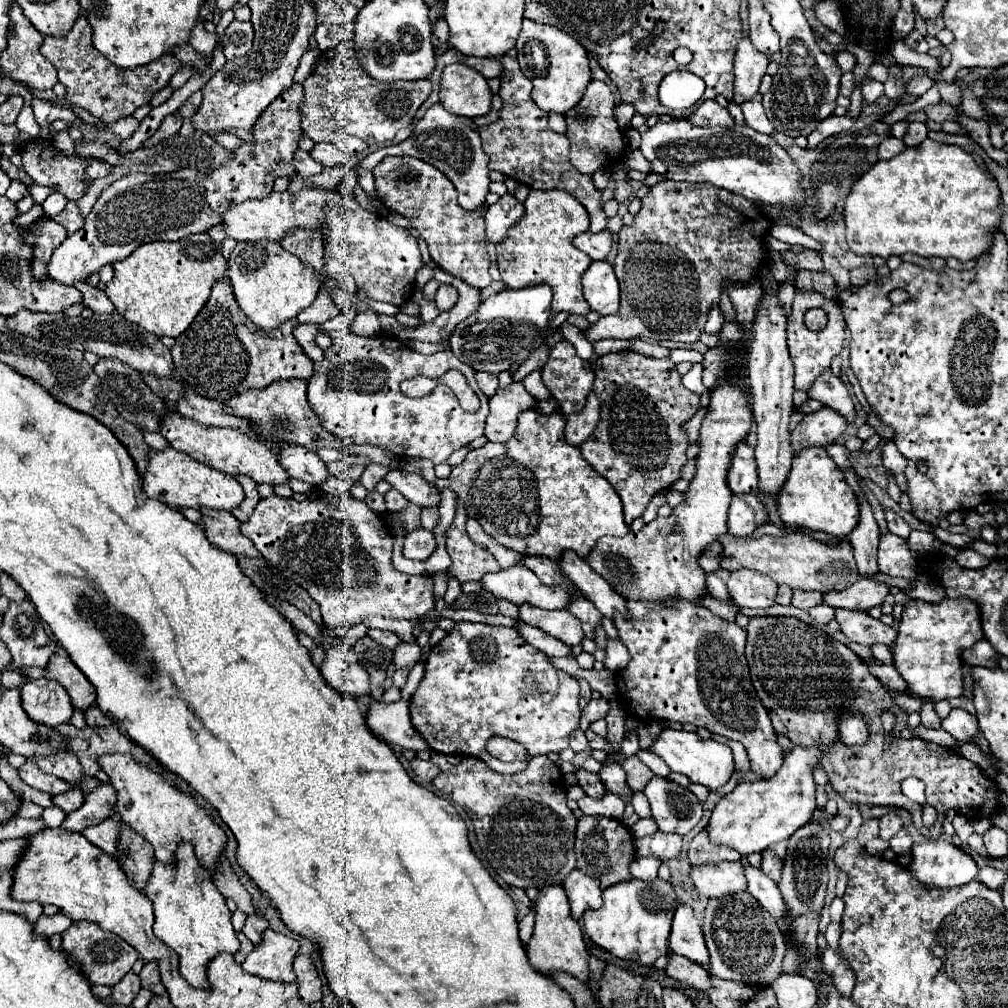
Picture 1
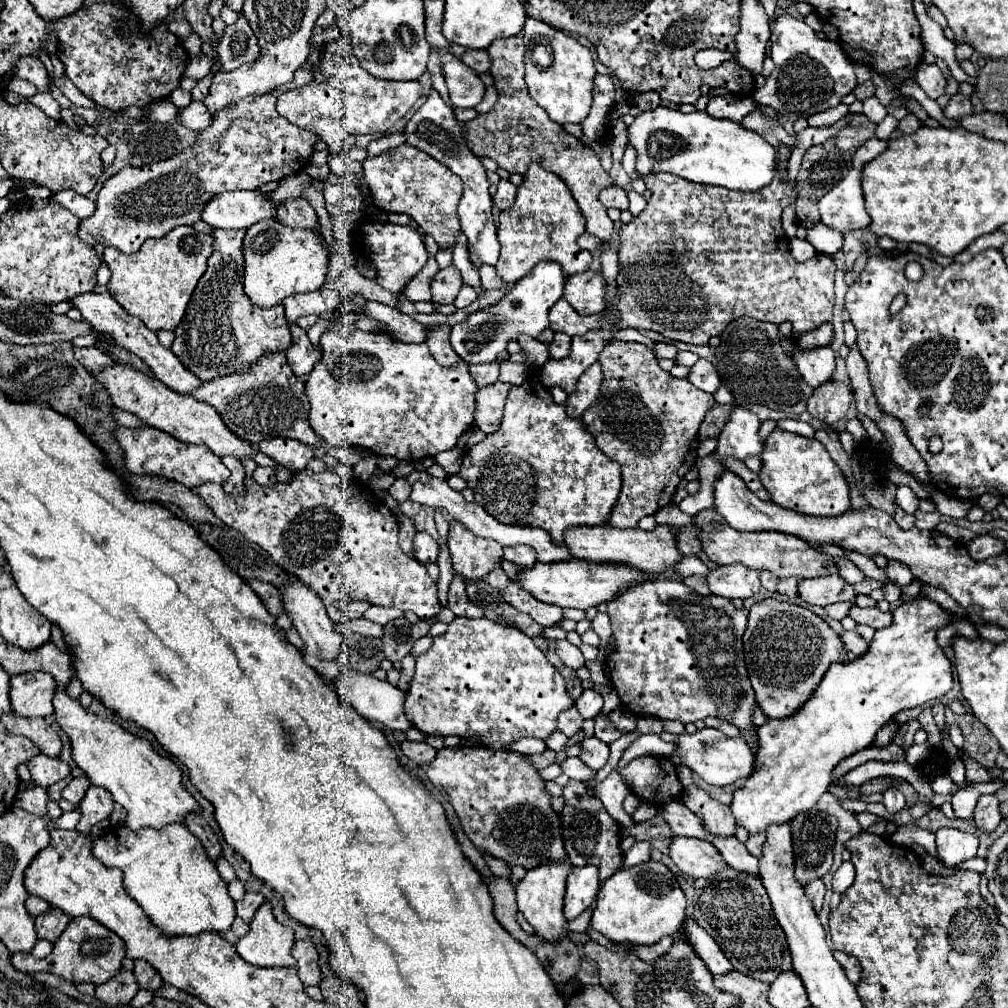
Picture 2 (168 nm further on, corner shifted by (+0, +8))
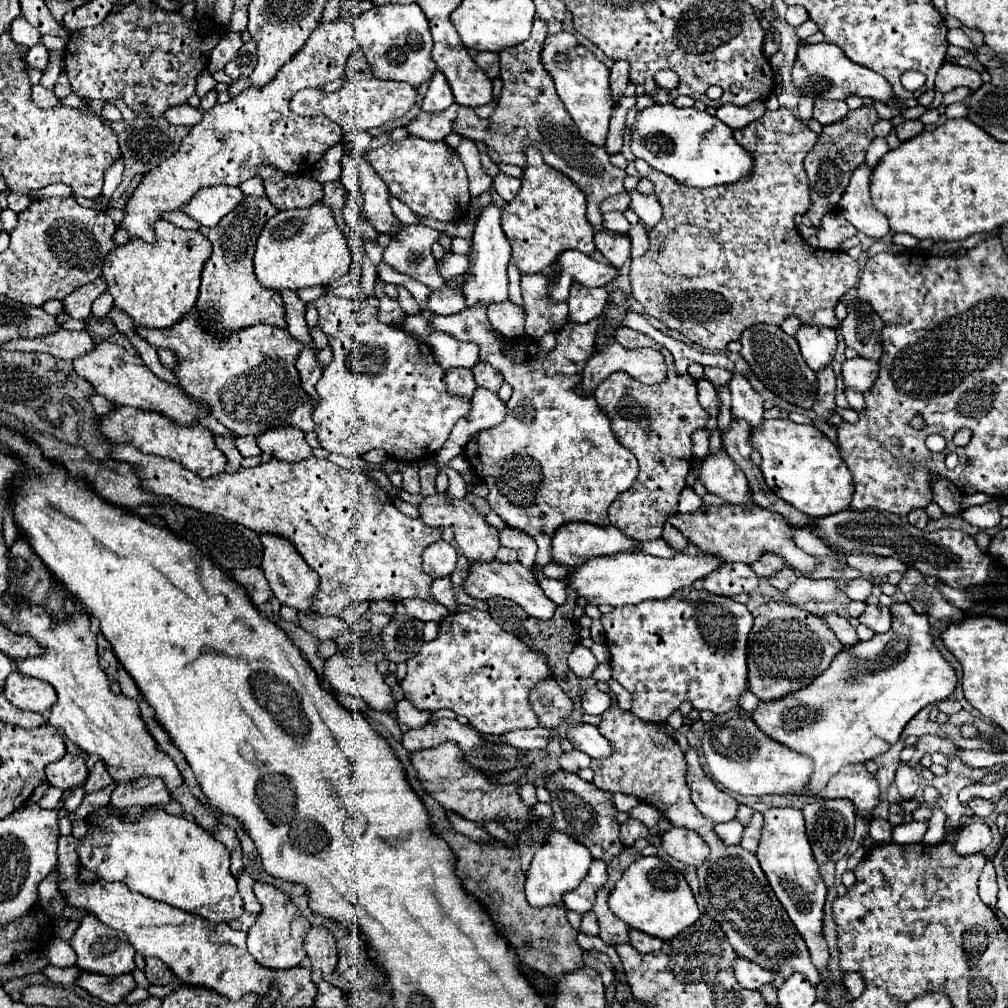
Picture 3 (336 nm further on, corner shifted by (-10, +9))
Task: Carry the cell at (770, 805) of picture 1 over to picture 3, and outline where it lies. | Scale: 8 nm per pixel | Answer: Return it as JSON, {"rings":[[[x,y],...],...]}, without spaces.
{"rings":[[[893,603],[891,605],[895,629],[887,633],[879,633],[865,643],[855,643],[845,647],[831,665],[811,681],[811,685],[789,693],[787,697],[779,697],[779,701],[761,701],[757,709],[751,713],[753,721],[759,725],[775,741],[787,745],[789,749],[803,753],[815,761],[815,771],[811,775],[809,789],[821,791],[827,781],[839,773],[841,767],[849,763],[865,763],[881,753],[885,753],[891,745],[895,745],[901,737],[905,725],[929,703],[937,703],[947,699],[955,691],[957,675],[955,669],[943,659],[931,639],[931,627],[927,615],[917,615],[911,605]]]}

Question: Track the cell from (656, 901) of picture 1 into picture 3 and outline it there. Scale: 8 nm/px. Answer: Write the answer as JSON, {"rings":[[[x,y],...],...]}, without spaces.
{"rings":[[[639,857],[635,863],[631,863],[611,891],[609,907],[629,927],[645,931],[659,939],[675,937],[693,925],[693,921],[701,915],[685,877],[659,857]]]}

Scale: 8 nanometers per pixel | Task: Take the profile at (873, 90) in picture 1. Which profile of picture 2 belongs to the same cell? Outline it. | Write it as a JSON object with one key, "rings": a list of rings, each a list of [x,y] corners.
{"rings":[[[869,96],[869,98],[863,100],[863,114],[865,114],[871,122],[879,124],[879,122],[887,116],[887,108],[877,100],[877,96]]]}

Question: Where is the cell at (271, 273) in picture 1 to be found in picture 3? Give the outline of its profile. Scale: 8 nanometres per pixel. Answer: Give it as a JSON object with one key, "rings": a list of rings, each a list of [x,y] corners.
{"rings":[[[323,201],[307,209],[279,211],[271,217],[255,245],[255,275],[263,287],[275,291],[303,289],[315,285],[329,285],[341,279],[351,265],[351,253],[347,241],[333,219],[331,207]]]}

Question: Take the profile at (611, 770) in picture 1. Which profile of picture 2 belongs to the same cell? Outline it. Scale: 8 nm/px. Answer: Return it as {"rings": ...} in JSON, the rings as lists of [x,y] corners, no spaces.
{"rings":[[[583,738],[581,746],[581,760],[595,772],[599,772],[609,760],[609,746],[599,738]]]}

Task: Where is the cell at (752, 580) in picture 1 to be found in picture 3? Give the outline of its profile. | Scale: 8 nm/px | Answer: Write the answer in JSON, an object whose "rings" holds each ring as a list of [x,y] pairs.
{"rings":[[[723,563],[719,569],[709,573],[703,581],[703,589],[715,595],[733,597],[739,593],[751,593],[757,589],[759,577],[745,563]]]}

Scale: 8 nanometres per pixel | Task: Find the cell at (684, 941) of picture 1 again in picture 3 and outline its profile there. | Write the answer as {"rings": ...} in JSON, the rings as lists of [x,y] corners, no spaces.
{"rings":[[[739,959],[735,961],[735,977],[745,989],[759,989],[767,983],[779,983],[781,979],[775,975],[775,971],[767,971],[761,965],[755,965],[753,961]]]}

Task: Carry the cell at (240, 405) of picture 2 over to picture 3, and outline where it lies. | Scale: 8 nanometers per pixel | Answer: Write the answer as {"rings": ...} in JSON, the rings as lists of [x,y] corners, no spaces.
{"rings":[[[189,311],[181,321],[177,321],[169,329],[147,329],[135,327],[137,335],[143,337],[153,347],[167,347],[175,353],[175,377],[179,379],[181,387],[211,405],[211,415],[223,423],[229,431],[237,435],[259,435],[277,425],[291,425],[301,429],[303,433],[313,431],[313,401],[299,385],[299,373],[295,369],[295,361],[303,349],[301,341],[295,341],[287,329],[275,329],[273,325],[249,325],[239,333],[233,333],[229,339],[215,337],[207,333],[203,325],[199,325],[199,313]]]}

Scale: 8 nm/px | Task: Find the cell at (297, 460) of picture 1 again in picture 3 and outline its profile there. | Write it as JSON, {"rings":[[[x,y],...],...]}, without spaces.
{"rings":[[[295,427],[269,429],[267,433],[261,433],[257,437],[257,445],[261,451],[289,463],[303,461],[311,455],[311,447],[305,443],[303,431]]]}

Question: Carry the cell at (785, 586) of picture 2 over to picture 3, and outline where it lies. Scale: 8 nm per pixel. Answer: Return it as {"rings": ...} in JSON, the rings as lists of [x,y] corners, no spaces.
{"rings":[[[785,567],[785,569],[781,569],[779,573],[771,575],[771,577],[769,577],[769,583],[771,583],[773,587],[777,587],[777,589],[787,589],[795,579],[797,579],[797,573],[795,573],[793,569]]]}

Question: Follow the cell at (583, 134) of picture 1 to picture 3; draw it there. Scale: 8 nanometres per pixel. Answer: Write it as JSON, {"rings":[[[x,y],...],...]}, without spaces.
{"rings":[[[615,61],[611,67],[611,95],[615,97],[615,101],[619,101],[619,97],[623,97],[623,91],[627,89],[629,81],[629,63],[627,61]]]}

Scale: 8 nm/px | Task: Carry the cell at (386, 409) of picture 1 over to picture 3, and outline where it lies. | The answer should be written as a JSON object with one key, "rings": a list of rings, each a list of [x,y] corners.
{"rings":[[[321,295],[313,301],[313,307],[319,313],[319,327],[327,335],[333,351],[333,361],[323,369],[317,383],[319,403],[313,409],[319,445],[329,453],[341,453],[347,457],[361,457],[371,449],[385,449],[387,455],[397,461],[429,459],[435,451],[439,451],[457,419],[467,415],[471,403],[447,393],[445,373],[435,363],[431,351],[427,351],[429,347],[409,337],[399,327],[381,323],[377,317],[377,307],[371,307],[365,301]]]}

